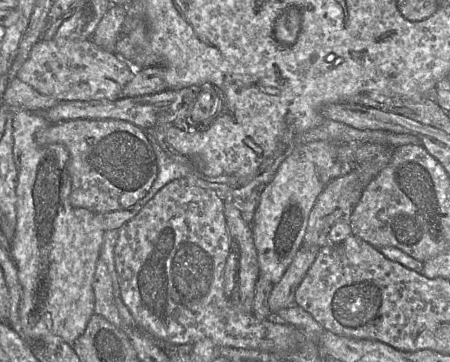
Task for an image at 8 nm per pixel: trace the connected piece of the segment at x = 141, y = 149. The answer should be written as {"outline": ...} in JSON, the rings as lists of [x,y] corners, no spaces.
{"outline":[[[74,120],[50,124],[36,134],[40,146],[58,144],[69,154],[70,203],[96,215],[131,210],[150,191],[158,175],[155,152],[146,131],[122,120]]]}

